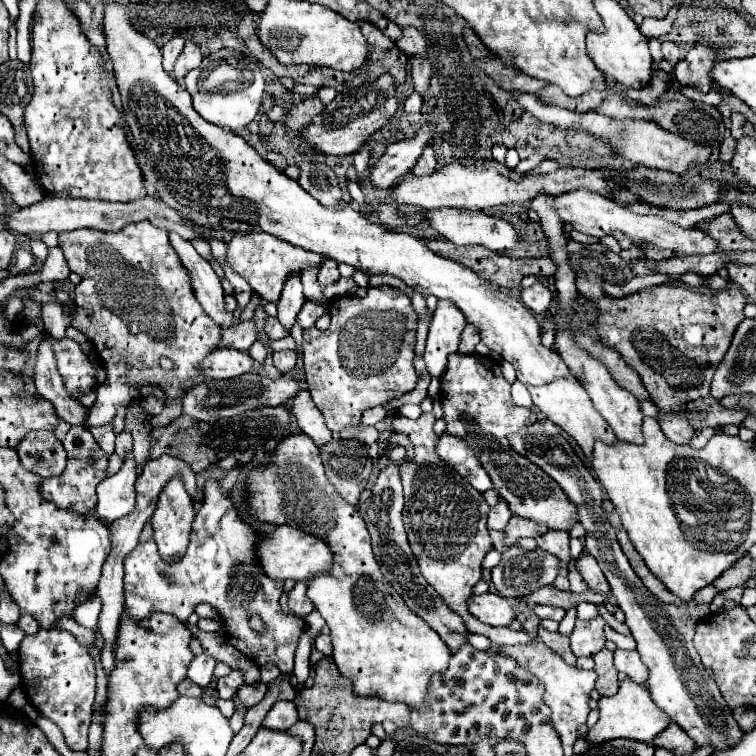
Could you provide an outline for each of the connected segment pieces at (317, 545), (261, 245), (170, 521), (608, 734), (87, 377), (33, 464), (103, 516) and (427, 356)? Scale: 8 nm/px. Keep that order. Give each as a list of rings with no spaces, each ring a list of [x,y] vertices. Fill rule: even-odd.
[[[280,525],[276,531],[264,537],[264,543],[260,543],[260,563],[264,563],[264,571],[272,579],[294,579],[294,581],[310,581],[314,579],[320,571],[328,573],[332,571],[332,551],[326,541],[304,533],[300,529]]]
[[[252,231],[252,233],[236,233],[230,241],[226,241],[226,263],[240,275],[244,277],[250,287],[266,301],[276,303],[282,287],[284,287],[284,279],[290,273],[298,273],[310,265],[318,265],[322,261],[322,255],[304,251],[300,247],[292,247],[290,243],[284,243],[282,239],[274,239],[274,235],[268,235],[264,231]]]
[[[172,477],[162,489],[158,507],[152,515],[154,539],[164,561],[176,561],[184,555],[194,515],[194,505],[184,489],[182,477]]]
[[[626,677],[620,683],[620,689],[616,695],[600,697],[598,709],[600,709],[600,719],[586,735],[586,739],[590,743],[600,743],[600,741],[616,739],[616,737],[628,737],[628,739],[652,743],[652,739],[670,725],[670,717],[662,709],[656,707],[652,697],[648,695],[648,689],[644,685],[632,681],[630,677]]]
[[[52,339],[52,349],[58,359],[58,371],[64,377],[64,385],[68,393],[78,399],[78,395],[86,389],[92,389],[96,383],[96,369],[90,359],[82,353],[80,345],[72,339],[56,341]]]
[[[30,431],[16,447],[20,463],[40,477],[60,475],[66,467],[64,445],[52,431]]]
[[[128,453],[122,469],[104,479],[98,485],[98,505],[96,505],[96,517],[104,523],[112,523],[114,519],[120,519],[136,509],[136,463],[132,463],[132,455]]]
[[[438,301],[424,351],[424,361],[432,377],[440,377],[444,373],[448,355],[458,351],[462,329],[464,329],[464,315],[460,315],[460,311],[452,307],[452,303]]]

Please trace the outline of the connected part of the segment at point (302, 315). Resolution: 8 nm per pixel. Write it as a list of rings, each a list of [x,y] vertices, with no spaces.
[[[306,301],[304,307],[300,309],[298,313],[298,323],[302,325],[302,329],[308,329],[308,327],[314,327],[316,319],[320,319],[324,313],[326,313],[326,305],[320,305],[316,301]]]

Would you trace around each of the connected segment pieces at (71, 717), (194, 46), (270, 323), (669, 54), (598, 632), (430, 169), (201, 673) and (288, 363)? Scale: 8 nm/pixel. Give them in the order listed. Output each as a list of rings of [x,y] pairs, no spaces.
[[[40,629],[38,633],[22,639],[18,665],[22,677],[20,687],[28,695],[30,703],[62,729],[66,743],[74,751],[86,751],[88,723],[96,695],[96,665],[90,649],[78,643],[70,631]]]
[[[186,41],[184,51],[178,55],[178,61],[176,61],[176,67],[174,67],[174,77],[176,79],[186,77],[186,73],[196,69],[202,63],[202,59],[204,59],[204,55],[202,55],[200,45],[196,41]]]
[[[268,317],[268,319],[266,319],[264,331],[266,331],[266,335],[268,335],[268,339],[270,339],[270,341],[274,341],[274,339],[282,339],[282,337],[290,335],[290,333],[288,333],[288,329],[286,329],[278,319],[272,319],[272,317]]]
[[[664,42],[661,46],[662,54],[673,67],[681,59],[681,52],[679,45],[674,42]]]
[[[576,621],[574,631],[570,635],[570,649],[576,657],[592,657],[604,647],[604,631],[602,631],[602,621]]]
[[[428,147],[424,149],[424,155],[420,155],[416,167],[412,169],[412,173],[416,177],[424,177],[424,175],[432,175],[436,173],[436,159],[434,159],[434,151]]]
[[[202,653],[202,655],[198,655],[198,657],[192,659],[186,677],[190,681],[194,679],[194,683],[200,683],[200,687],[206,687],[210,683],[210,679],[212,679],[214,665],[216,665],[216,659],[212,659],[212,657],[208,657],[208,655]]]
[[[274,351],[274,367],[280,373],[288,373],[296,367],[296,351]]]

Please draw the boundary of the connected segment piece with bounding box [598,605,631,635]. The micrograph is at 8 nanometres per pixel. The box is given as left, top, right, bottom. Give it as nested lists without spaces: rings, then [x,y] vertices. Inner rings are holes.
[[[603,605],[598,606],[598,611],[600,615],[605,619],[605,621],[617,632],[623,635],[630,635],[631,632],[625,623],[619,622],[615,619],[614,615],[608,612],[608,610]]]

